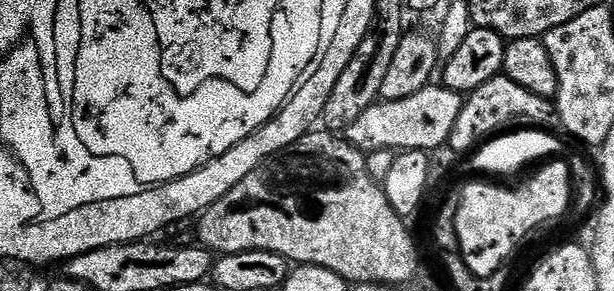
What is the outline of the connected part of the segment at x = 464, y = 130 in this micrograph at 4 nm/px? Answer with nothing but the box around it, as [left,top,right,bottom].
[447,74,558,154]

